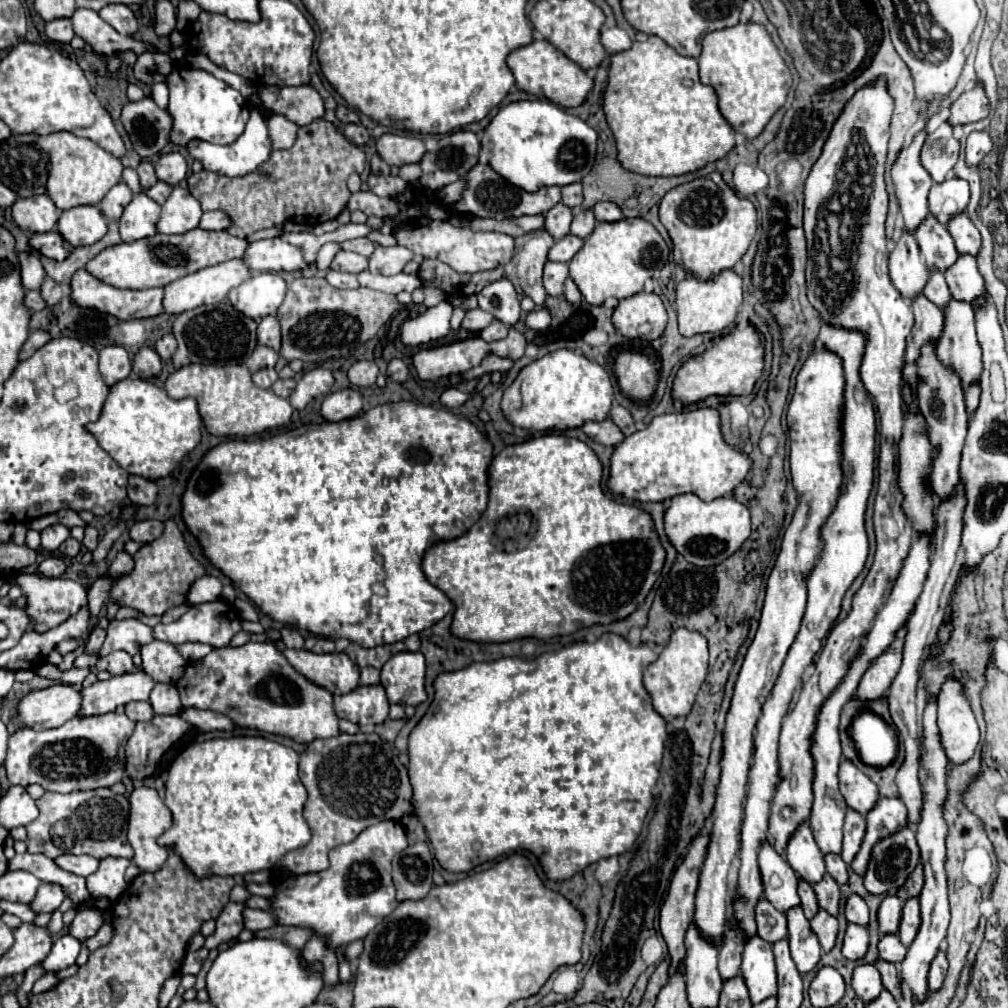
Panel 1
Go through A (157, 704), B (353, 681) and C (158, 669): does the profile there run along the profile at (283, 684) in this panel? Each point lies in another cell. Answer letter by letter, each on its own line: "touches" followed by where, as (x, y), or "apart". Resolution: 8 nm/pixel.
A: touches (178, 691)
B: touches (301, 673)
C: touches (182, 674)

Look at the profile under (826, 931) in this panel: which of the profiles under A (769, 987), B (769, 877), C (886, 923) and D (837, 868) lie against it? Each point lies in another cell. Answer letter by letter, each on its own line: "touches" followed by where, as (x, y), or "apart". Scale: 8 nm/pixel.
A: apart
B: apart
C: apart
D: apart

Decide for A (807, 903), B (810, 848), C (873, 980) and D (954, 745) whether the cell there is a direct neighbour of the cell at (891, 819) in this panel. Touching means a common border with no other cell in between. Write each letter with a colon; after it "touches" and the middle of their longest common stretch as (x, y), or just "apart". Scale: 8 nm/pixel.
A: apart
B: apart
C: apart
D: apart

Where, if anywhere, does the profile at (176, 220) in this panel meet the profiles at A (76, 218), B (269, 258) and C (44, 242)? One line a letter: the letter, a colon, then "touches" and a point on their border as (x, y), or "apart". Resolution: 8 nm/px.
A: apart
B: apart
C: apart

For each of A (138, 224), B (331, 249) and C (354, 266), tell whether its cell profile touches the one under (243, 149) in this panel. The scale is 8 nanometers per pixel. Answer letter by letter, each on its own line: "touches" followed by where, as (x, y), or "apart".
A: apart
B: apart
C: apart

